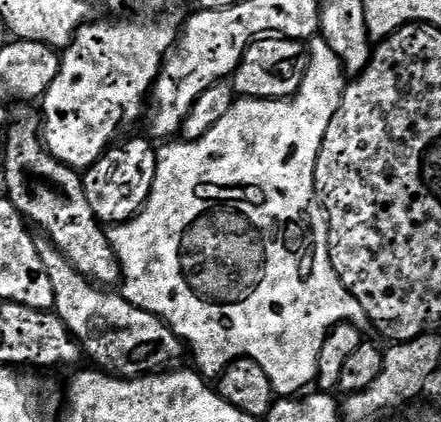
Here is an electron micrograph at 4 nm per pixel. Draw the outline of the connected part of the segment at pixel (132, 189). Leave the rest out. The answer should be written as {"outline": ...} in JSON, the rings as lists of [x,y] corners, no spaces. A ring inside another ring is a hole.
{"outline":[[[134,137],[123,145],[115,144],[103,153],[101,159],[91,169],[85,170],[88,204],[99,221],[107,226],[131,221],[145,207],[148,195],[152,191],[152,183],[156,179],[158,149],[150,146],[151,142],[143,137]]]}

